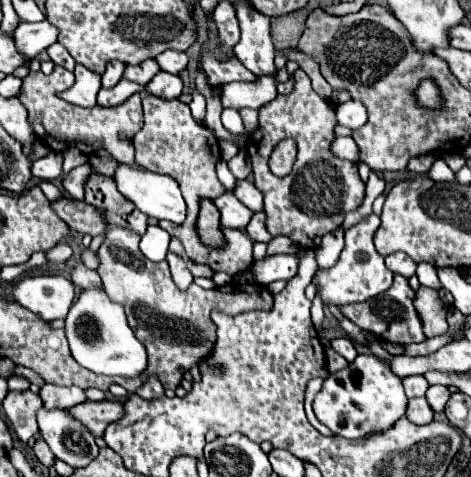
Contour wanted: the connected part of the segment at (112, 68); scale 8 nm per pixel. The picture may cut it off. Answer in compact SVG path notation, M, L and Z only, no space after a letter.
M110 61L110 63L106 65L104 75L102 75L102 87L104 87L104 89L114 87L114 85L122 79L124 67L126 67L126 65L124 65L124 63L120 63L120 61Z

